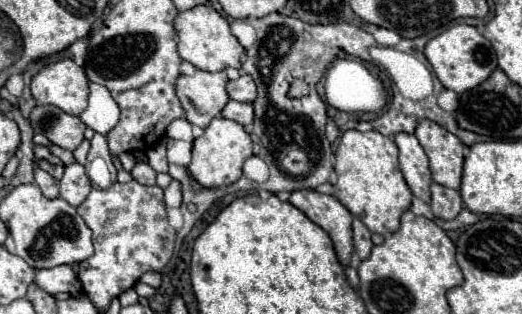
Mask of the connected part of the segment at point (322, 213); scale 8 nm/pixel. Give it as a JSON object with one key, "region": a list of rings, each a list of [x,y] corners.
{"region":[[[315,189],[291,191],[289,203],[331,235],[341,265],[349,265],[353,253],[351,213],[333,195],[325,195]]]}

